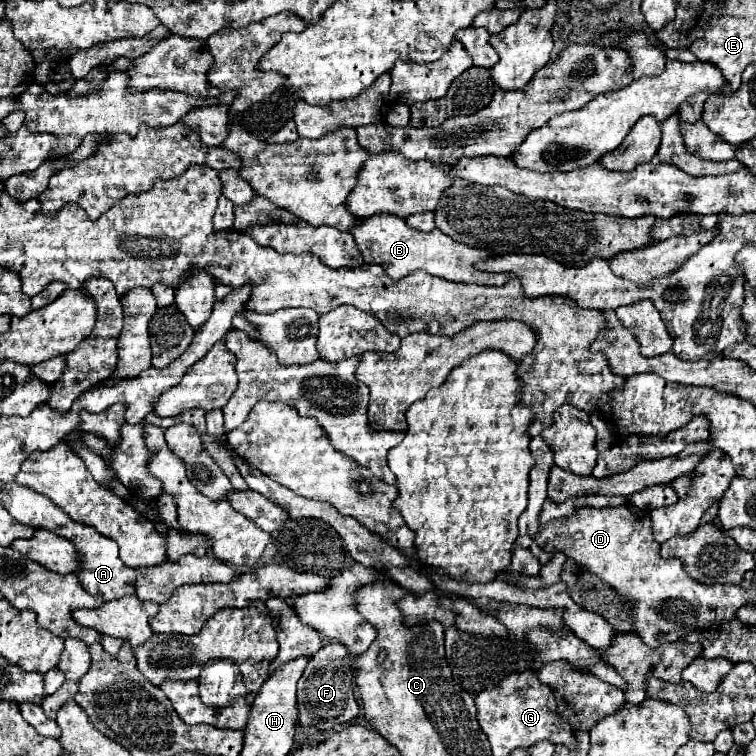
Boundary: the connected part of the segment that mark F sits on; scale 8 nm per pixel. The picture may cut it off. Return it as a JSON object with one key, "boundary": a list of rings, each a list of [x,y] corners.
{"boundary":[[[328,643],[308,661],[304,675],[298,681],[298,723],[302,727],[316,727],[318,731],[332,731],[338,725],[350,723],[358,717],[358,703],[354,699],[354,665],[340,643]]]}

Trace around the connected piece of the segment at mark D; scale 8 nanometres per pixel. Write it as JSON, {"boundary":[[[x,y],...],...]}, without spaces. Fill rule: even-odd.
{"boundary":[[[632,503],[604,509],[578,507],[574,515],[566,519],[540,525],[532,539],[546,553],[558,551],[574,559],[612,587],[620,595],[620,601],[630,603],[634,617],[632,633],[636,633],[652,649],[662,643],[678,641],[686,633],[736,619],[738,607],[746,605],[754,591],[734,585],[706,587],[702,583],[694,583],[694,579],[686,575],[682,563],[660,557],[660,545],[654,541],[648,525],[650,511],[638,509]]]}

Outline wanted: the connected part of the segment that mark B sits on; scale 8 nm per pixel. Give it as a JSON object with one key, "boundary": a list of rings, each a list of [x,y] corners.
{"boundary":[[[376,213],[376,215],[370,215],[360,221],[362,223],[352,227],[350,233],[354,235],[354,241],[364,257],[364,261],[382,265],[382,269],[392,279],[400,279],[418,269],[426,269],[428,273],[442,277],[446,281],[462,281],[462,283],[478,283],[478,285],[498,285],[498,283],[506,283],[506,279],[512,277],[512,275],[490,275],[486,271],[474,271],[474,263],[488,259],[490,253],[486,253],[482,249],[472,249],[464,243],[456,243],[454,239],[450,239],[448,235],[444,235],[438,229],[434,229],[430,233],[416,231],[416,229],[408,227],[404,219],[398,219],[398,217],[386,215],[386,213]]]}

